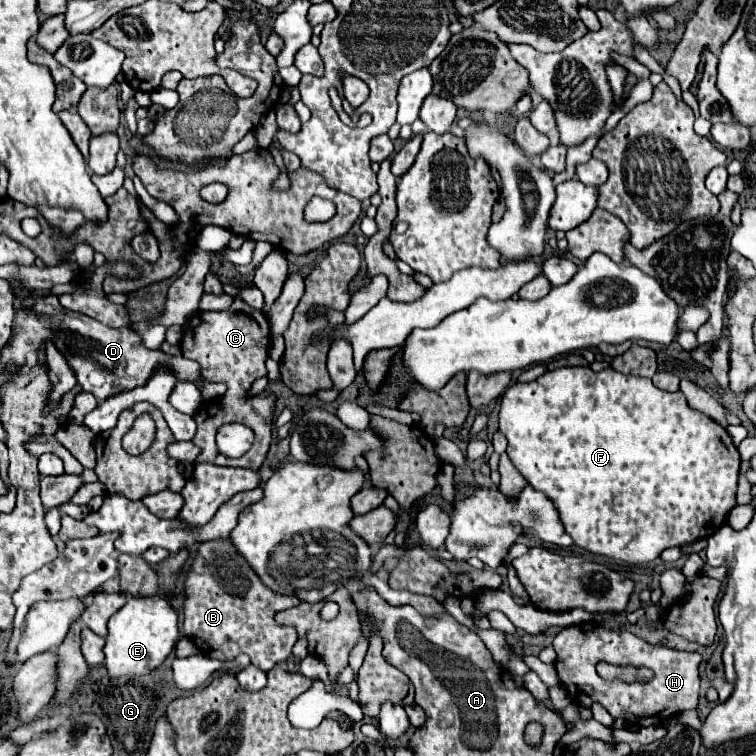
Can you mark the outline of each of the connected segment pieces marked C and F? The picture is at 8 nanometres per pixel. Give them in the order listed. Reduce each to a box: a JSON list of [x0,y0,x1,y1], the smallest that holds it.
[[183,299,275,471],[499,367,741,565]]

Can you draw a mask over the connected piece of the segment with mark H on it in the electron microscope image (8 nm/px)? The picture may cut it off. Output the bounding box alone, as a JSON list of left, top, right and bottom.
[553,621,701,727]

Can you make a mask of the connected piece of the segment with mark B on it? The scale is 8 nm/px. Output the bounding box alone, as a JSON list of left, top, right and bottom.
[185,539,299,671]

